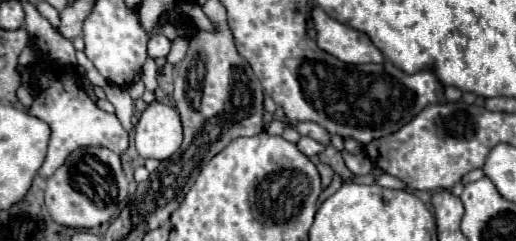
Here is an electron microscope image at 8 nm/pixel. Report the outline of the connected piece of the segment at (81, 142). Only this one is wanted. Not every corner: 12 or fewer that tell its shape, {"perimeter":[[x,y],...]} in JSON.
{"perimeter":[[75,72],[39,78],[29,114],[51,126],[39,176],[83,146],[127,150],[127,130],[79,88]]}

